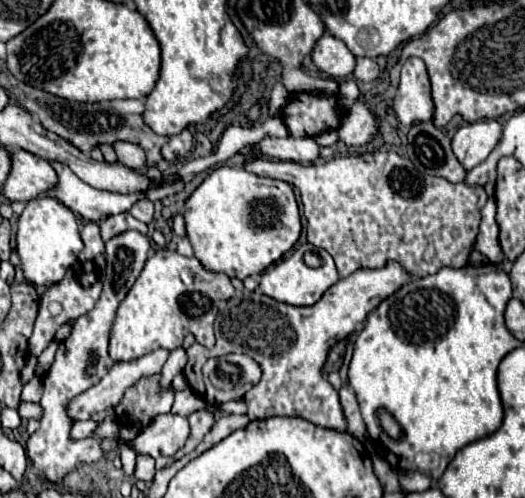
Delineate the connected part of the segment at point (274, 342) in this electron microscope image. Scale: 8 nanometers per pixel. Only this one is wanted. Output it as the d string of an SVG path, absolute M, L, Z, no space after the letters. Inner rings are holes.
M388 262L378 270L356 270L354 274L332 284L314 306L290 306L276 302L260 292L246 292L240 302L228 304L224 312L218 314L214 322L216 344L204 348L192 344L188 354L188 364L184 376L194 392L204 394L202 366L212 356L224 356L228 352L242 352L254 358L262 368L260 384L246 392L248 418L270 418L270 416L298 416L322 428L346 430L346 420L340 408L338 392L322 378L322 366L326 362L330 346L344 340L354 332L358 322L364 318L390 294L394 294L410 276L396 262Z

